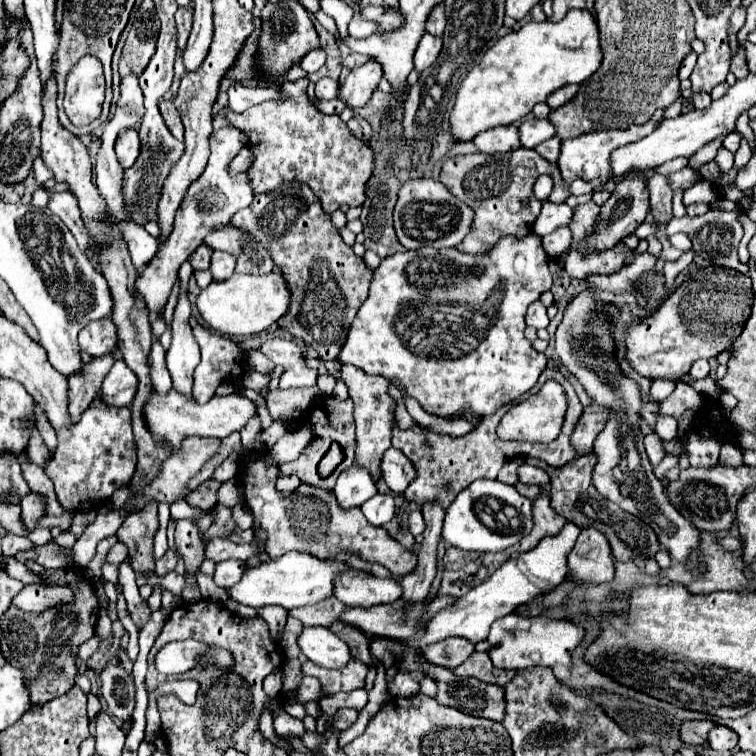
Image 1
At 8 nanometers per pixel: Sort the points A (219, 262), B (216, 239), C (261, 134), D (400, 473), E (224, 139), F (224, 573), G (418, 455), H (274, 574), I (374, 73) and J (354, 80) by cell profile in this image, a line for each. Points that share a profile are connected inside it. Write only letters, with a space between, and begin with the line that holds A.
A
B
C
D
E
F
G
H
I J

